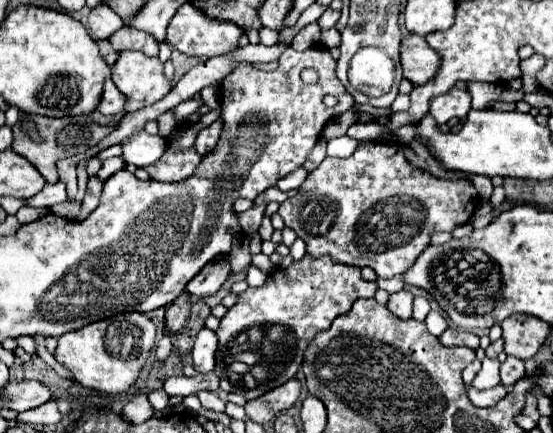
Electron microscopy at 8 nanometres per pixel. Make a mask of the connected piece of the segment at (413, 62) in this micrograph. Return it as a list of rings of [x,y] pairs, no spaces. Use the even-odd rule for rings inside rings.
[[[410,35],[402,39],[400,47],[404,77],[414,85],[424,85],[436,77],[436,69],[440,67],[440,55],[424,41],[420,35]]]

